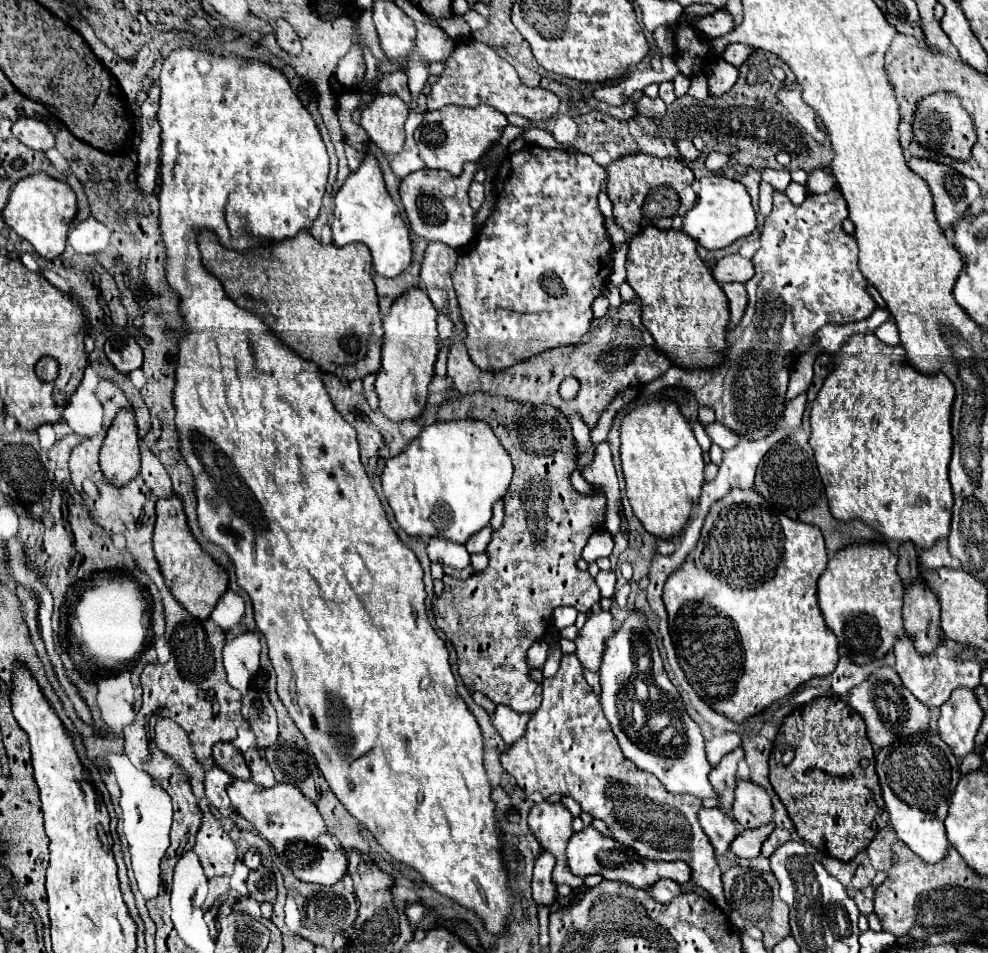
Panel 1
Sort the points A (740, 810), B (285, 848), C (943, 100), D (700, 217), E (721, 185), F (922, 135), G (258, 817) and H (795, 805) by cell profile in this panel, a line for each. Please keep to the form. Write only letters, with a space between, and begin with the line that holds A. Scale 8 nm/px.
A
B G
C F
D E
H

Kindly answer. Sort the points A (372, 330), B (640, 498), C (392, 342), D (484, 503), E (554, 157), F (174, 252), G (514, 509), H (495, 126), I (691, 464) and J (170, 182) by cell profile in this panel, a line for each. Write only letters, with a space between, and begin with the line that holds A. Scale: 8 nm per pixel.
A
B I
C
D
E
F J
G
H

